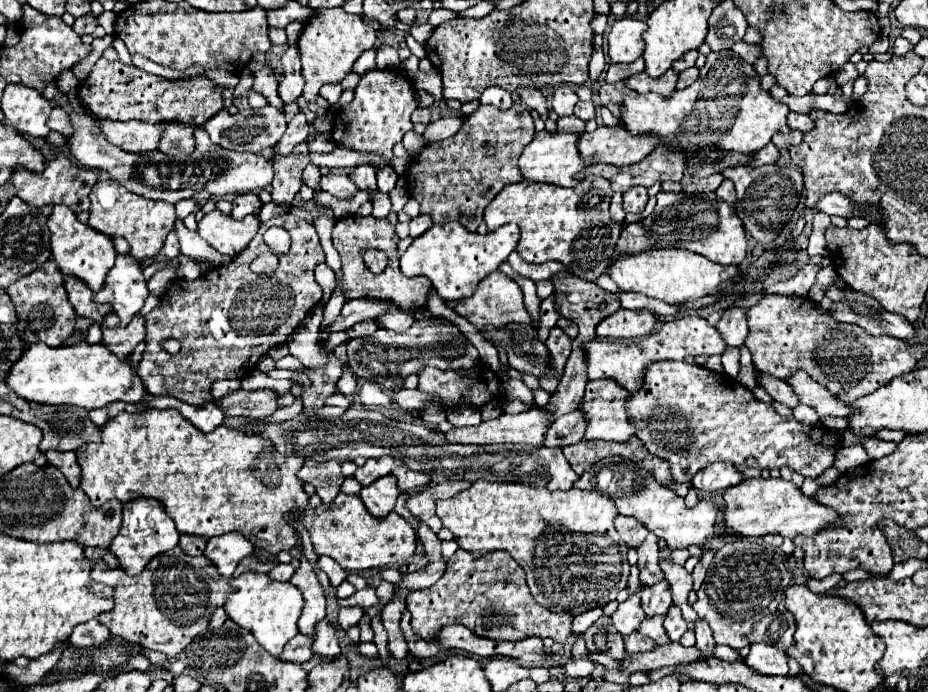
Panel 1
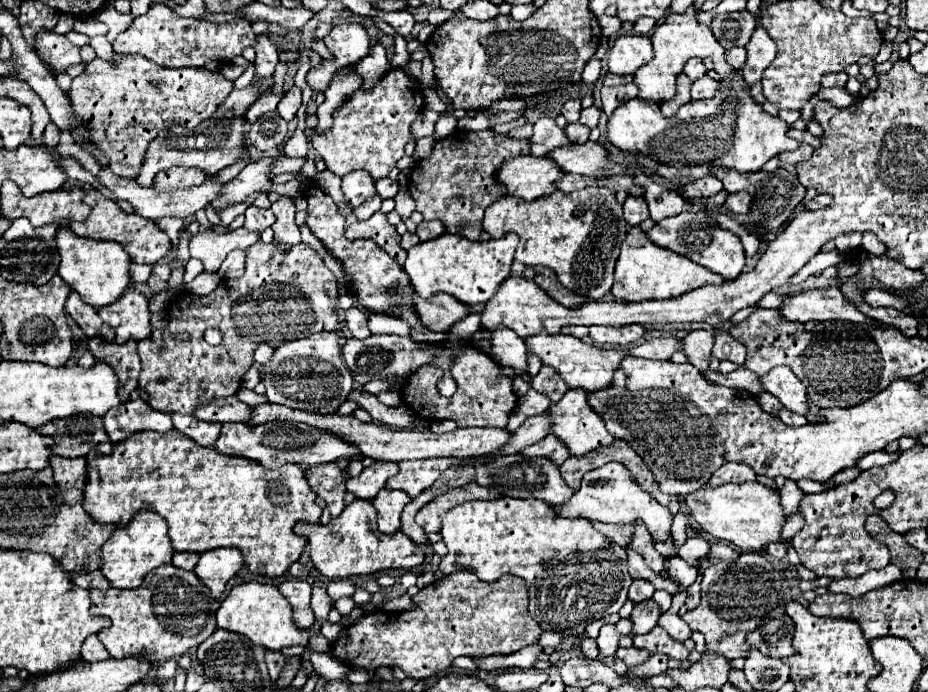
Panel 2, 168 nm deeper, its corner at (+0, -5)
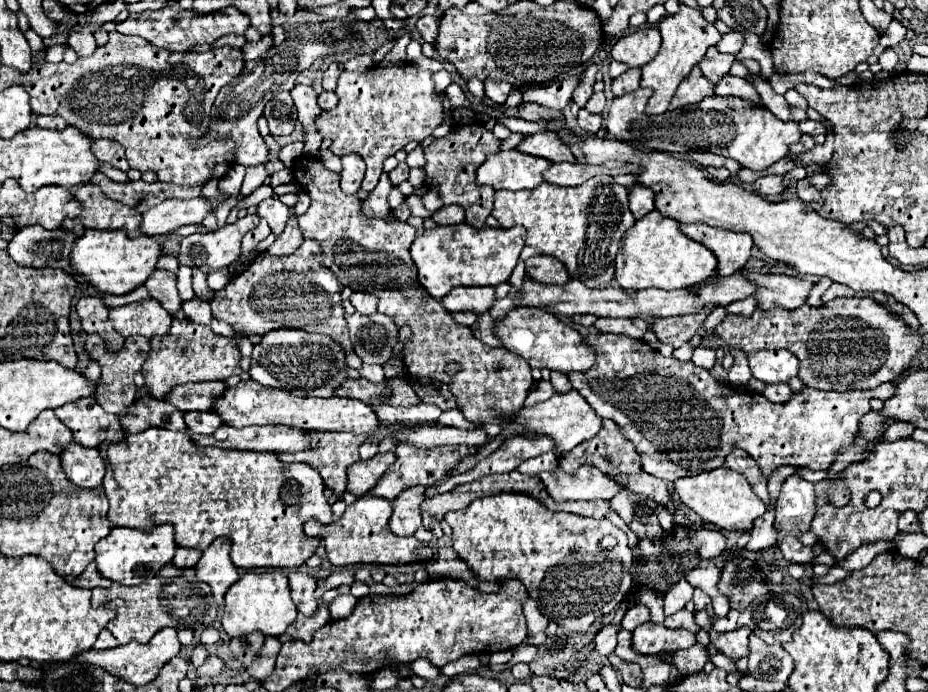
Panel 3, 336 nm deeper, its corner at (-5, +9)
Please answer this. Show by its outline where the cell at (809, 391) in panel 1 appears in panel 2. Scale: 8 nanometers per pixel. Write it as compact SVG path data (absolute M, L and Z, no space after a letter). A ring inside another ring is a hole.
M777 366L759 378L765 392L773 394L787 410L807 414L807 390L789 366Z

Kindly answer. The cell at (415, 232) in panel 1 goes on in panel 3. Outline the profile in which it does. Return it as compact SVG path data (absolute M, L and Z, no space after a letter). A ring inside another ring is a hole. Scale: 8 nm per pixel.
M442 206L432 214L432 220L436 224L460 224L464 222L464 210L460 206Z

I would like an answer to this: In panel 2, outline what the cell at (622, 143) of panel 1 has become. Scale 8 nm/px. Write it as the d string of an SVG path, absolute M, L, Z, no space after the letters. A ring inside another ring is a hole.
M599 142L571 144L553 148L547 154L565 174L581 176L601 176L603 164L607 162L607 150Z

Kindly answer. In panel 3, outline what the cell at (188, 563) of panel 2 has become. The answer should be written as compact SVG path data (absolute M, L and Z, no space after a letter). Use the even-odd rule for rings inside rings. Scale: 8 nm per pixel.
M178 546L172 562L174 562L178 568L190 568L190 566L194 566L194 564L200 560L200 556L202 556L202 552L200 552L198 548Z

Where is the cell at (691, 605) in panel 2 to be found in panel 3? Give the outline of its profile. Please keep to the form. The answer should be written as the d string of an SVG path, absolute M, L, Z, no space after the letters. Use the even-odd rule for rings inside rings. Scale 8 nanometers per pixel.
M696 588L692 600L694 600L694 604L696 604L696 610L708 610L708 612L712 614L712 610L710 610L710 596L708 596L706 592L702 592L700 588Z

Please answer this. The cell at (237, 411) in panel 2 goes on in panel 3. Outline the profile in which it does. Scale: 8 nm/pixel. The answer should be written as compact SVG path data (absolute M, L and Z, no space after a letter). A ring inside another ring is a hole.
M192 382L192 384L182 384L180 388L174 388L168 394L168 402L176 404L182 412L190 410L210 410L214 402L226 392L224 382Z

